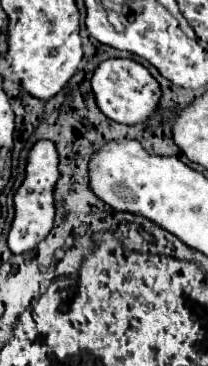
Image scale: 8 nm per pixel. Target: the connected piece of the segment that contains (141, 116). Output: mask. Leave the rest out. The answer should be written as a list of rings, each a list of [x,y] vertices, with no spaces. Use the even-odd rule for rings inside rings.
[[[109,58],[101,62],[91,78],[91,90],[95,96],[95,102],[99,110],[121,124],[137,124],[139,120],[145,120],[159,102],[159,86],[155,84],[155,78],[135,60],[123,60],[123,58]]]

